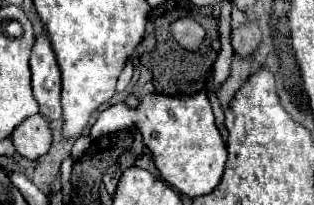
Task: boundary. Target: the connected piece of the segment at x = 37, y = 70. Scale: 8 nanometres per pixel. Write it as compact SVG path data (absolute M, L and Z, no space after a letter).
M45 34L35 38L31 50L33 94L39 102L39 112L49 120L61 118L61 70Z

